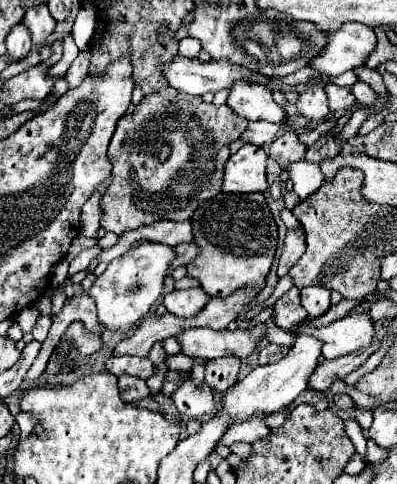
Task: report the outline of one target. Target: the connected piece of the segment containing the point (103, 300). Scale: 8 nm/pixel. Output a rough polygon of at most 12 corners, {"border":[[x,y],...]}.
{"border":[[140,242],[90,288],[98,322],[128,332],[162,296],[172,246]]}

